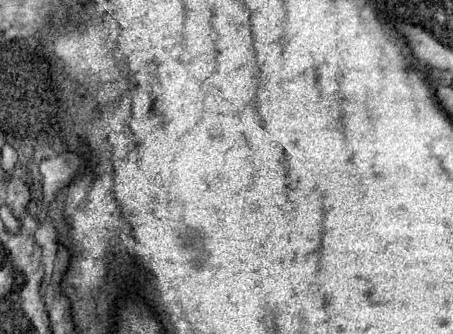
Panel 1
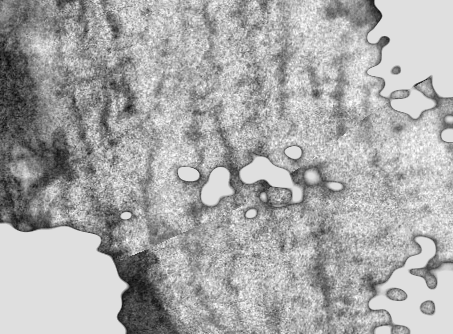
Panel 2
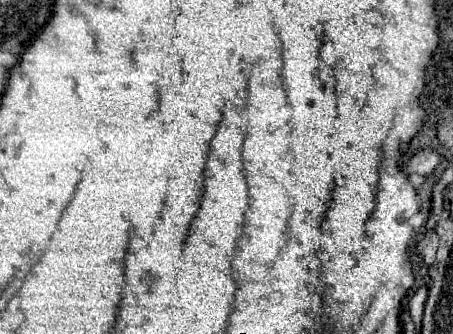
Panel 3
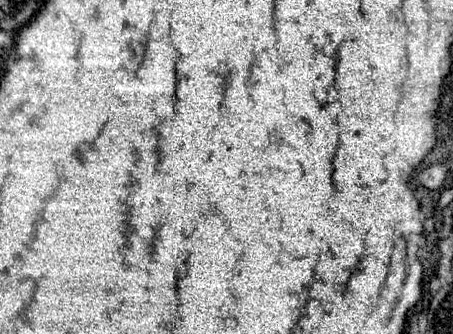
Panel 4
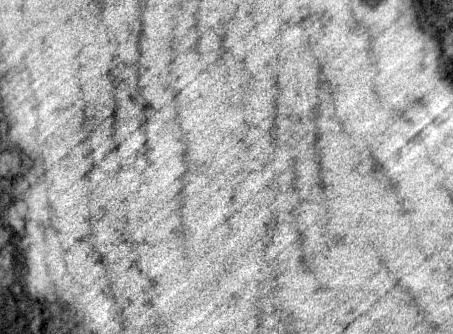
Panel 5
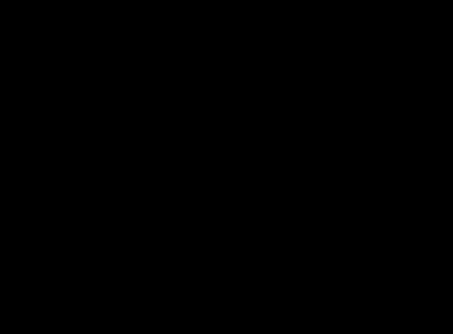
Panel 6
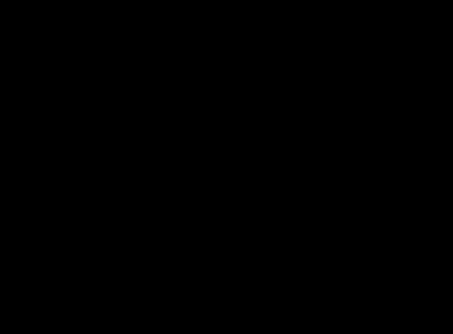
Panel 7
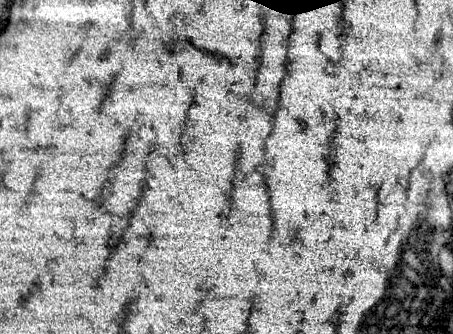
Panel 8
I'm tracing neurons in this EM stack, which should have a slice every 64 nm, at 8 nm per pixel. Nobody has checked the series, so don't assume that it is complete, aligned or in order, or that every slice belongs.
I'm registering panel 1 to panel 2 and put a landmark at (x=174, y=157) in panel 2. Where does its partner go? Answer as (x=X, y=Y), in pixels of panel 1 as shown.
(x=198, y=159)

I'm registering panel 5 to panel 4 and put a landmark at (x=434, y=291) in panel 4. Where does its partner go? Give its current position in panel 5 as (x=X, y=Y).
(x=17, y=278)

